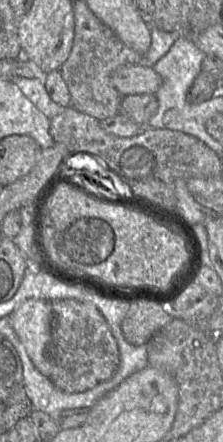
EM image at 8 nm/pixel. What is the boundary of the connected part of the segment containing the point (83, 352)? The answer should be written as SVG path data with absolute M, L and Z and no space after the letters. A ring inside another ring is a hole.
M66 298L52 300L52 337L49 356L51 382L66 393L81 393L110 379L120 364L117 341L98 308L88 302Z

